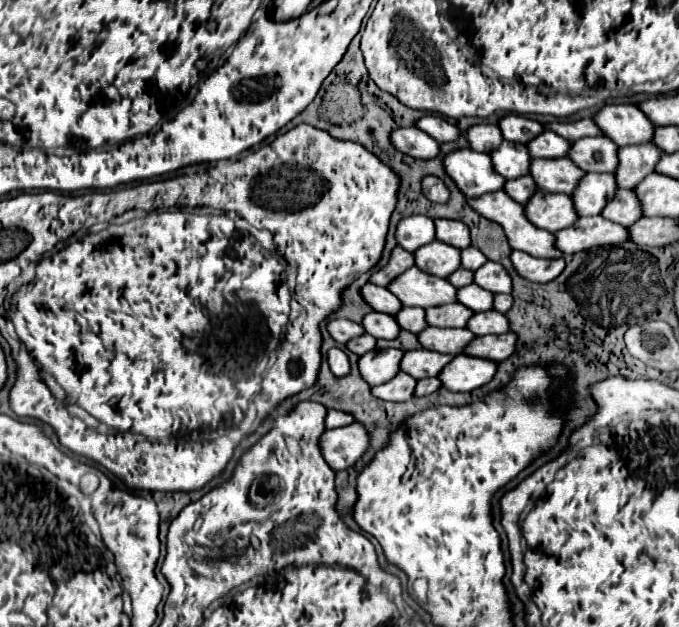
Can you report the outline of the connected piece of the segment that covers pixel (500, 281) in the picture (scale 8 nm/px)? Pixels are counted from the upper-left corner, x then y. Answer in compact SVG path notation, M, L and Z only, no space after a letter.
M488 261L488 263L484 263L484 267L480 267L476 271L474 283L478 283L480 287L484 287L492 293L512 293L512 277L496 261Z

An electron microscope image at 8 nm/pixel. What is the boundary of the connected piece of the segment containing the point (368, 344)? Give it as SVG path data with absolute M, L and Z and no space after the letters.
M362 335L358 339L352 339L348 341L348 349L356 355L364 355L368 351L374 351L376 349L376 339L372 335Z

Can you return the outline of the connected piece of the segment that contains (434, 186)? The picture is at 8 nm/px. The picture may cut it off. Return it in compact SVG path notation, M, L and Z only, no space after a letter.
M428 175L426 179L422 179L422 187L424 187L424 195L428 195L428 199L432 199L434 203L448 203L450 191L440 177Z

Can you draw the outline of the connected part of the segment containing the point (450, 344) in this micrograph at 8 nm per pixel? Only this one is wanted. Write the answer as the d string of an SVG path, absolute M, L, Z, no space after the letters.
M426 327L422 333L418 333L418 339L424 345L424 349L460 355L470 345L470 341L476 339L476 335L468 327L462 327L462 329Z

